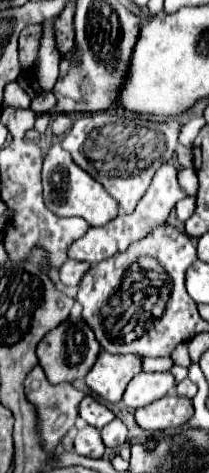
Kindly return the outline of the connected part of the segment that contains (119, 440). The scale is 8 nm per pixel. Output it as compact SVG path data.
M113 419L109 425L105 425L101 429L101 439L103 439L105 447L115 449L127 441L127 427L123 425L121 419Z

